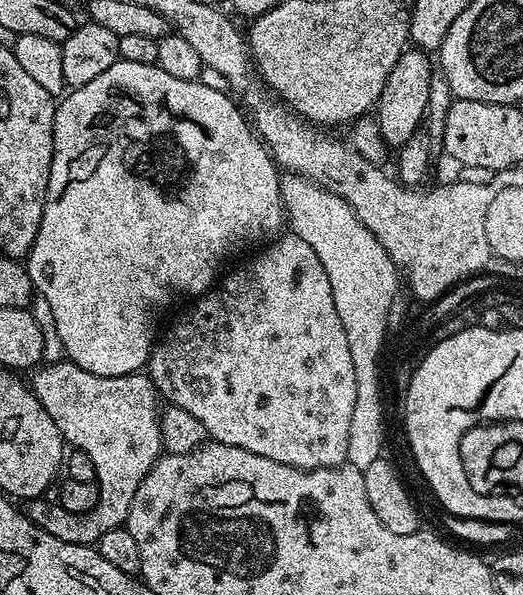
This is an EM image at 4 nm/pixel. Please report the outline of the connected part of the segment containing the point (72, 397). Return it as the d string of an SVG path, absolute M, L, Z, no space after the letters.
M64 358L44 363L35 374L35 381L30 381L29 387L34 390L41 406L45 406L49 418L53 418L55 424L91 424L93 435L111 436L111 464L100 459L95 465L99 497L93 510L85 514L74 513L66 510L58 501L51 502L42 496L26 503L27 517L39 529L53 534L53 538L61 538L61 542L98 545L101 534L109 534L109 530L126 525L137 486L141 486L145 474L149 474L163 452L159 429L160 397L150 376L142 371L128 376L89 374L89 370L81 370L81 366Z

